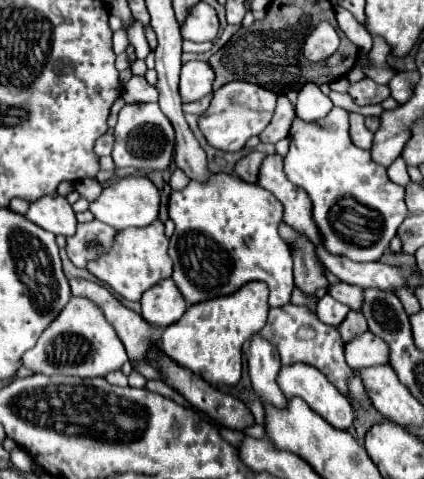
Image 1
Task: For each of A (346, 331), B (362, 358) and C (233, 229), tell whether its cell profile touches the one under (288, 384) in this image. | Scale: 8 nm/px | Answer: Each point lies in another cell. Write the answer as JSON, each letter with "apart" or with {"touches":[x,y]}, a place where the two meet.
{"A":"apart","B":"apart","C":"apart"}

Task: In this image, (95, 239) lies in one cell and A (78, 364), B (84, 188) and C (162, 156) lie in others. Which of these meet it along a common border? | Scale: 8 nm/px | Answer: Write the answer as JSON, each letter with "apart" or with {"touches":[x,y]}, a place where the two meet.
{"A":"apart","B":"apart","C":"apart"}

